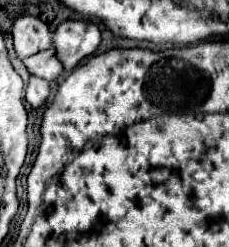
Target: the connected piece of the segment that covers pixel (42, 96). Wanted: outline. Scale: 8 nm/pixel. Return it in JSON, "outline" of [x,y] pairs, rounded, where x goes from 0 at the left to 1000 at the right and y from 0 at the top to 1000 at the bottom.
{"outline":[[[135,304],[127,336],[109,352],[109,401],[118,401],[118,417],[135,433],[170,433],[170,425],[188,425],[205,409],[205,393],[214,393],[214,336],[188,328],[179,312]]]}

